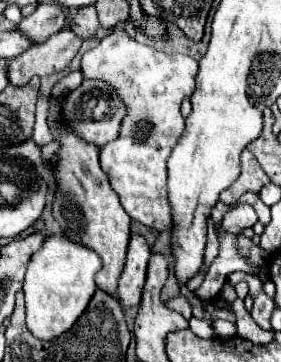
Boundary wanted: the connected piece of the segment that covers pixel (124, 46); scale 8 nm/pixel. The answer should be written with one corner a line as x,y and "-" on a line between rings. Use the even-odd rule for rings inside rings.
117,23
111,35
81,59
85,79
111,83
127,105
127,117
117,141
101,147
101,167
119,193
127,215
151,229
169,231
171,213
167,203
167,159
183,135
185,119
179,113
181,101
195,89
197,61
193,57
163,53
151,45
139,43
125,33
125,23

